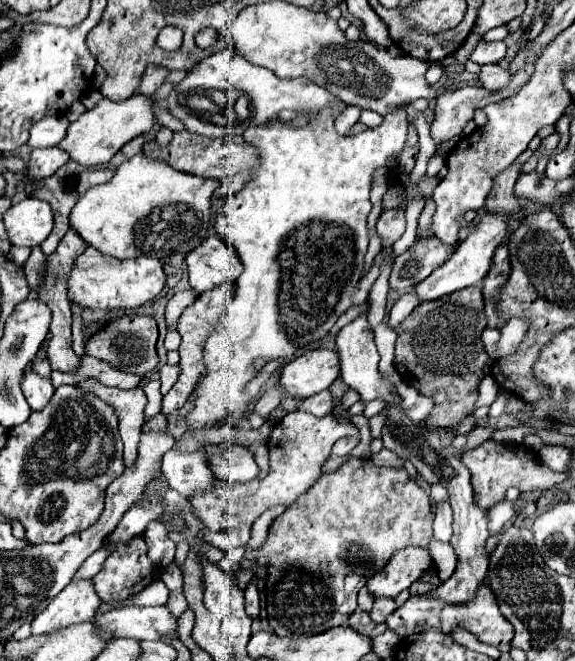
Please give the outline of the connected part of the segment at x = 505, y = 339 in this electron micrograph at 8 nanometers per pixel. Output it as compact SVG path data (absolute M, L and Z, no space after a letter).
M511 319L501 327L501 339L497 343L497 357L507 357L517 351L519 343L523 341L523 335L527 333L527 321L525 319Z

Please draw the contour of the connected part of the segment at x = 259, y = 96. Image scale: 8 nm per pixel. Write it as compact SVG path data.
M227 47L219 53L213 53L209 57L205 57L201 63L197 63L193 69L189 69L189 73L173 87L175 93L187 93L193 89L221 89L221 91L241 91L249 97L253 115L251 115L251 123L263 125L265 121L271 121L277 117L279 111L283 109L293 109L299 113L319 113L323 107L327 107L329 103L337 101L335 97L329 95L327 89L319 87L317 83L313 83L307 77L297 77L297 79L281 79L277 77L271 69L259 67L249 63L245 57L241 57L233 47Z

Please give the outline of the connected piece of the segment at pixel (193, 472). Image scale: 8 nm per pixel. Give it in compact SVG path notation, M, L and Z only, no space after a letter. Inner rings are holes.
M173 447L163 457L161 469L169 487L181 495L191 495L193 491L207 489L215 479L215 475L207 469L207 459L201 449L191 455L181 455Z

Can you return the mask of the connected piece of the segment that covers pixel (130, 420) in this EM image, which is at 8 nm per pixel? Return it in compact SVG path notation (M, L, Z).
M83 381L79 383L79 387L87 387L89 393L97 395L99 399L103 399L105 403L113 405L119 417L119 431L125 443L125 465L131 467L131 463L135 463L135 455L137 455L137 443L139 443L139 435L143 429L143 409L145 409L145 393L135 387L129 391L123 389L111 389L101 385L99 381Z

